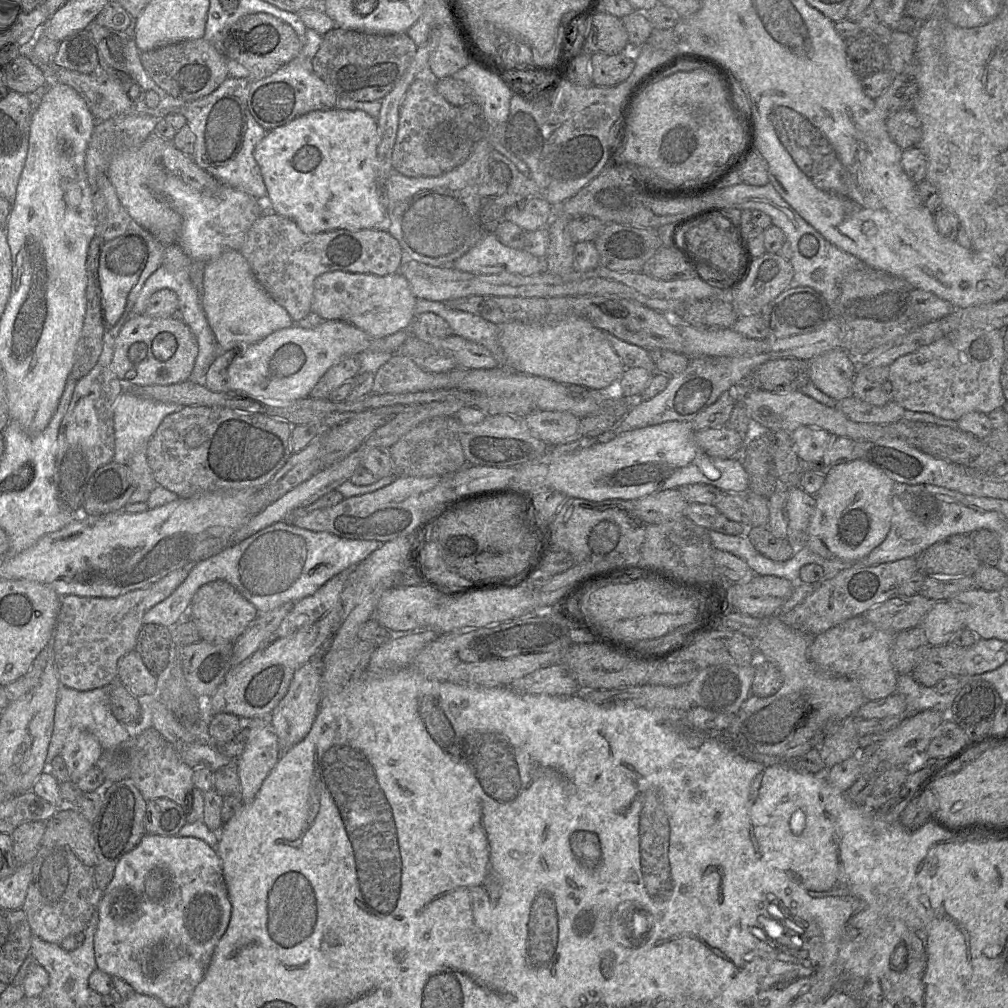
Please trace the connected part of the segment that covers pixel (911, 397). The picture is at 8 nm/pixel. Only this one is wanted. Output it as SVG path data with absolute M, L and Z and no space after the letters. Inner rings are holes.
M958 329L889 365L893 400L905 410L958 421L969 412L989 414L1006 399L1001 385L1005 329Z

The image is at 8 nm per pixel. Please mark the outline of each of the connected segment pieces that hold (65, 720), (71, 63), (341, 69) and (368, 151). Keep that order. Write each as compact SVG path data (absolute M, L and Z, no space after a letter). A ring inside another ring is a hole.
M59 684L57 702L54 712L54 723L45 758L45 770L51 761L60 755L66 738L72 730L85 730L94 735L102 750L114 748L126 741L132 732L141 727L126 727L121 724L110 709L110 685L89 691L79 691Z
M76 32L58 43L54 64L81 74L91 74L99 67L97 48L90 33Z
M335 27L322 36L320 48L312 60L312 71L328 84L339 98L350 98L355 101L382 100L400 81L417 48L406 33L373 34Z
M316 110L266 132L254 150L254 159L267 188L267 207L293 220L306 234L386 227L384 191L377 181L378 147L377 120L361 110Z

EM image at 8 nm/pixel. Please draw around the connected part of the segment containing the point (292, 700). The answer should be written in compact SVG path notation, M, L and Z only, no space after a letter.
M307 662L298 668L293 676L286 695L269 716L281 751L288 750L302 741L313 725L321 699L321 675L314 662Z

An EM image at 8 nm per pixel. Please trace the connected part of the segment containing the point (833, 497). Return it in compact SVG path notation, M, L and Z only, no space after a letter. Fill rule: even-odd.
M863 459L839 463L827 469L824 484L814 495L816 507L809 523L806 546L825 559L852 562L867 556L885 540L890 530L894 484L883 471Z

